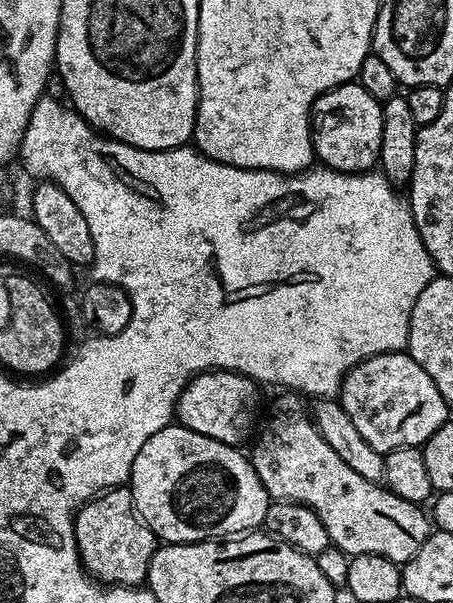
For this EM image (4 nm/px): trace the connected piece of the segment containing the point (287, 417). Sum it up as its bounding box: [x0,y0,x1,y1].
[250,390,430,566]

